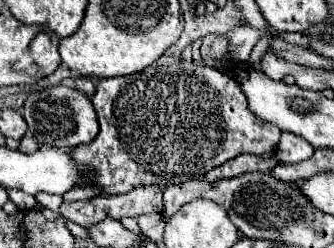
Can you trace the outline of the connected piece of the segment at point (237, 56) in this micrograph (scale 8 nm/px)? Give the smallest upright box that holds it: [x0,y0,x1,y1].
[225,25,279,63]

